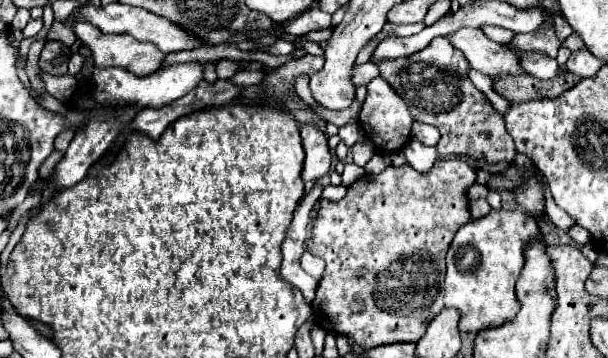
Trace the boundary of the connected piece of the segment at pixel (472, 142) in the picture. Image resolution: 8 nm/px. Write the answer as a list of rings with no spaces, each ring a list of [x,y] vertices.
[[[446,37],[432,39],[432,43],[426,49],[422,49],[420,53],[414,53],[412,57],[402,57],[400,61],[384,61],[378,67],[380,67],[382,79],[386,79],[396,89],[396,93],[408,103],[412,117],[420,123],[438,127],[442,135],[442,139],[436,145],[440,159],[448,155],[468,155],[474,161],[486,161],[486,163],[500,163],[500,161],[512,163],[514,161],[514,155],[516,155],[514,141],[512,137],[508,137],[504,129],[502,115],[496,113],[496,109],[486,99],[486,95],[472,85],[472,81],[468,79],[466,57],[456,47],[452,47],[452,43]]]

